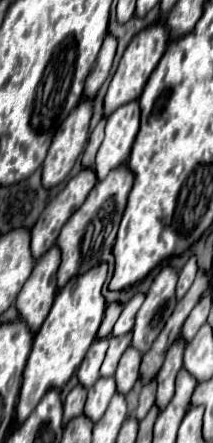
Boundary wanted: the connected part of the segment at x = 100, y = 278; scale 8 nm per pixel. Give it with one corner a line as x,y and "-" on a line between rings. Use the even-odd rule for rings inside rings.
106,263
86,271
84,275
70,279
68,285
56,295
50,315
46,317
44,325
34,337
32,353
24,369
24,381
22,381
22,389
20,389
20,397
16,405
18,425
26,421
26,417
34,411
34,407
46,395
46,391
62,389
70,381
70,377
76,373
82,359
86,357
86,351
96,339
98,327
106,311
106,299
102,297
104,279
106,279

